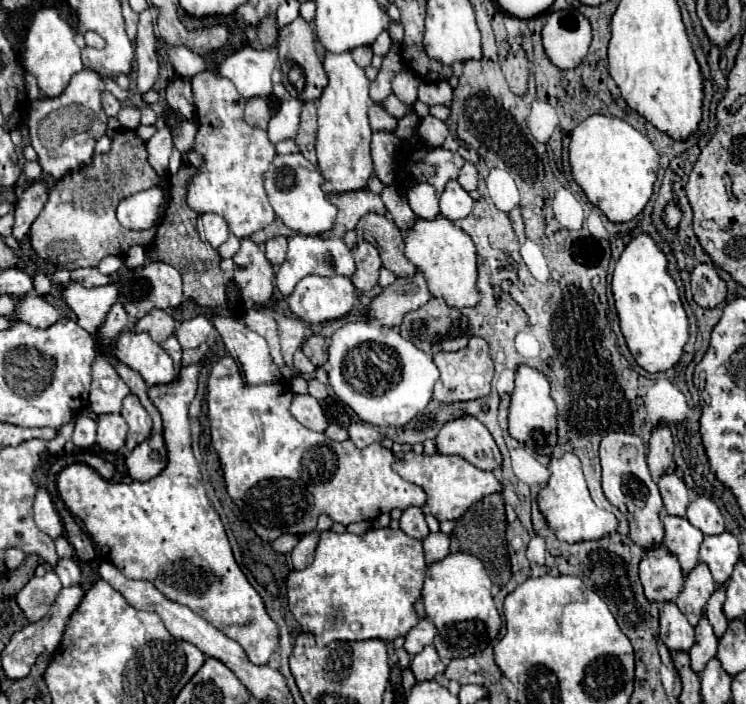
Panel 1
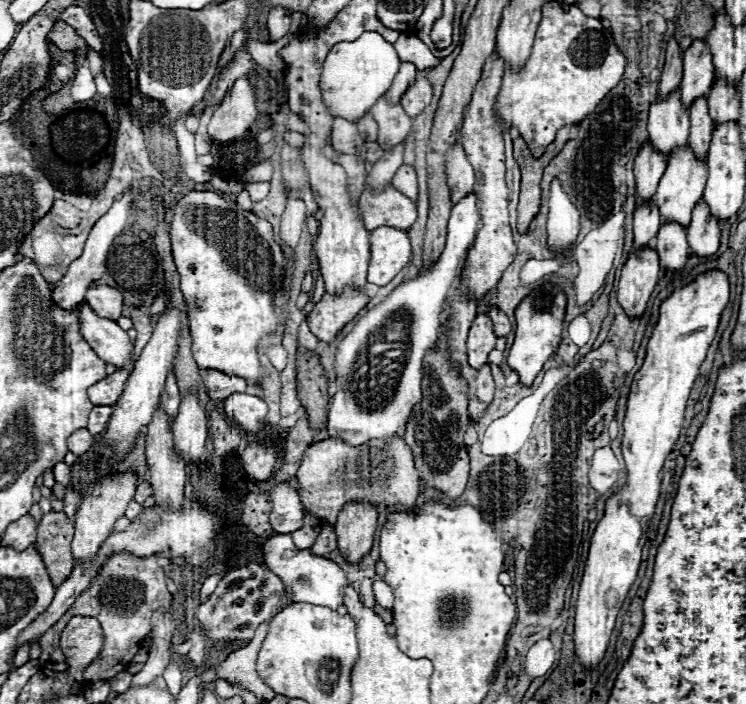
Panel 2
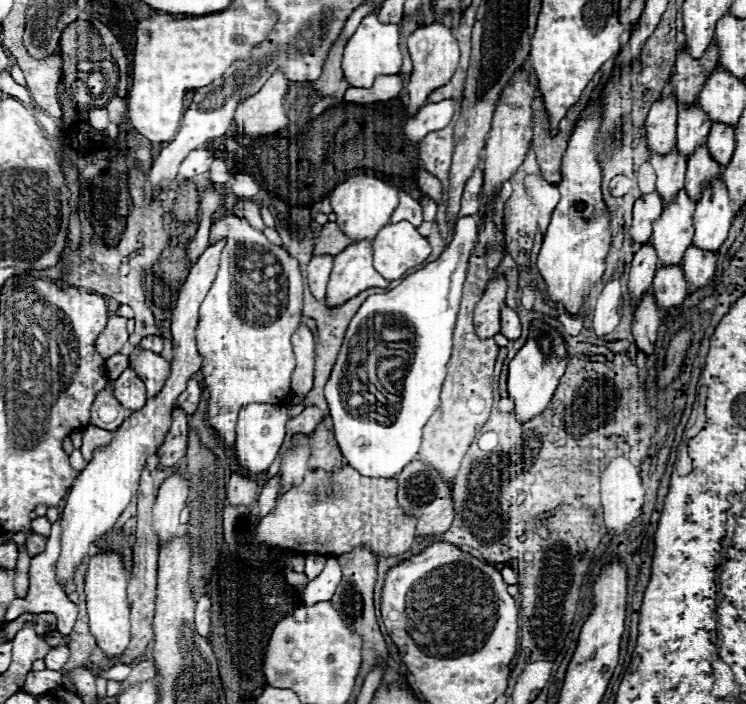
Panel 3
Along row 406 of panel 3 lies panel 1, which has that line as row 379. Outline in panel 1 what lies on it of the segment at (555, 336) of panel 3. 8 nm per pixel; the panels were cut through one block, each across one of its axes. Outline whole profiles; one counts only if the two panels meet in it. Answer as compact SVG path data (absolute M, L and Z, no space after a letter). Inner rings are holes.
M530 366L516 370L516 388L510 402L510 436L542 456L552 456L556 448L556 404L550 398L550 384L544 374Z

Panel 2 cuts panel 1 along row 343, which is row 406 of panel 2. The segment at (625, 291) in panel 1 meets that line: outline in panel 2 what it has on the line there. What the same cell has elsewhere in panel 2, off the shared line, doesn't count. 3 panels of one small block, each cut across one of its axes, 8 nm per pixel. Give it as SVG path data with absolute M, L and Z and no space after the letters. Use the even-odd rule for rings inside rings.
M708 270L684 288L674 290L660 304L660 316L646 346L646 358L636 372L624 418L622 456L626 464L626 484L606 500L604 518L598 522L584 566L584 576L576 600L576 654L586 668L596 668L622 608L622 602L636 580L646 530L660 496L660 470L672 452L684 422L686 402L708 346L716 336L720 314L728 304L730 284L722 270Z

